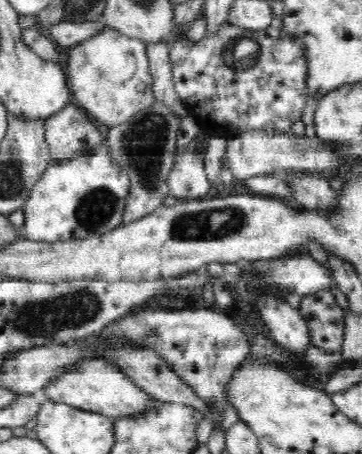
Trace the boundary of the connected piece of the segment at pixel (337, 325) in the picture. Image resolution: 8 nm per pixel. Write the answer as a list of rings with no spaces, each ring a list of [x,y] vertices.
[[[318,291],[302,298],[299,306],[313,346],[332,353],[341,350],[345,338],[345,313],[330,291]]]

